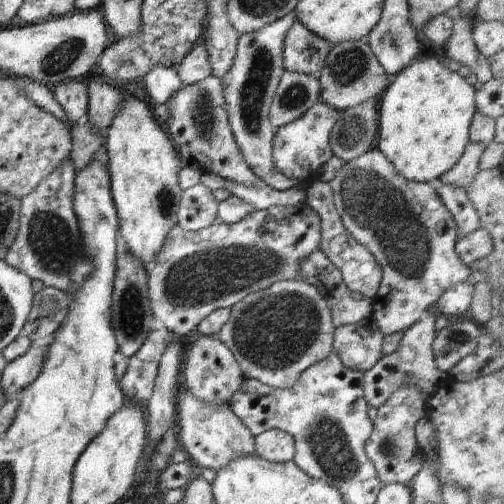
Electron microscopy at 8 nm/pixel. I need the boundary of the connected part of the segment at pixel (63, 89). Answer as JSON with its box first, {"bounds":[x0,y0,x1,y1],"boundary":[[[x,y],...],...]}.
{"bounds":[51,79,88,124],"boundary":[[[70,79],[51,88],[54,98],[61,104],[72,124],[85,120],[88,110],[87,84]]]}

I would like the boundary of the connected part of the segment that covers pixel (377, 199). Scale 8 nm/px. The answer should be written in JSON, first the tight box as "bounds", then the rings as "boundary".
{"bounds":[328,147,472,335],"boundary":[[[372,147],[358,158],[346,161],[328,184],[344,228],[374,255],[376,262],[381,266],[380,286],[390,286],[390,292],[386,296],[374,298],[371,304],[370,316],[377,322],[383,335],[404,332],[418,322],[424,310],[434,309],[434,304],[449,286],[467,282],[472,270],[461,261],[455,251],[457,224],[429,183],[404,178],[389,158],[376,147]]]}

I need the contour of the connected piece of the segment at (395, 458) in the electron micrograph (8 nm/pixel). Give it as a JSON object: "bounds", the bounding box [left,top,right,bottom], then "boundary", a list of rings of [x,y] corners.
{"bounds":[365,387,428,486],"boundary":[[[402,387],[394,391],[386,404],[378,409],[372,434],[365,444],[365,451],[376,467],[382,486],[394,483],[409,485],[420,472],[424,454],[416,440],[415,428],[418,421],[425,417],[427,400],[428,397],[416,387]]]}

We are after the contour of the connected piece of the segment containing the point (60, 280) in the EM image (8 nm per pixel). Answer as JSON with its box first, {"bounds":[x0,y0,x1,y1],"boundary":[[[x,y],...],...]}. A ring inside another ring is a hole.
{"bounds":[6,159,93,296],"boundary":[[[66,159],[50,176],[42,179],[39,185],[24,198],[21,198],[19,231],[15,241],[6,253],[6,261],[12,268],[29,276],[33,281],[43,282],[45,287],[60,289],[67,296],[77,293],[85,281],[93,276],[93,260],[85,253],[81,228],[73,209],[75,166]]]}

